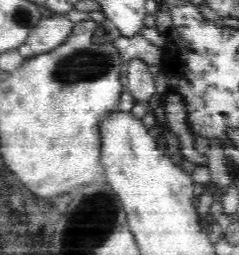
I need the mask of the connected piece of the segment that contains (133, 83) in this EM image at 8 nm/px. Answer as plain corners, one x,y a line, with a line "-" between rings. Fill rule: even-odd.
132,59
125,65
124,86
136,103
148,104
156,95
156,83
149,66
140,59

